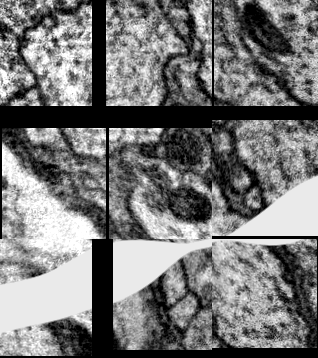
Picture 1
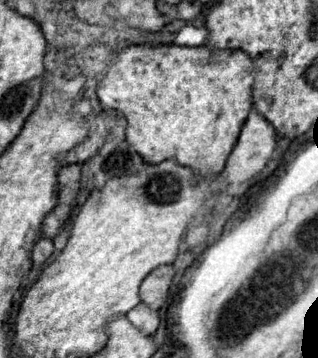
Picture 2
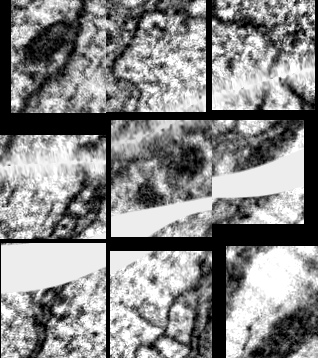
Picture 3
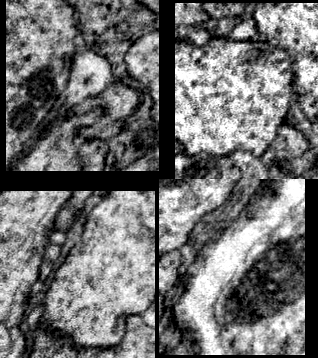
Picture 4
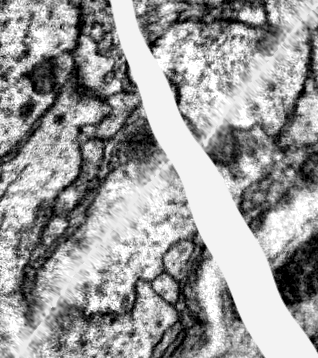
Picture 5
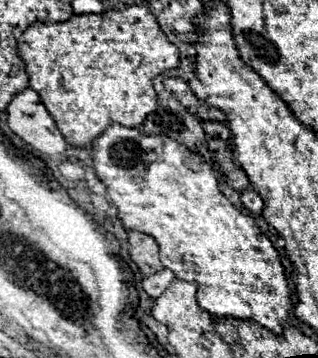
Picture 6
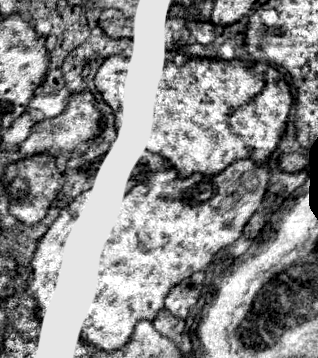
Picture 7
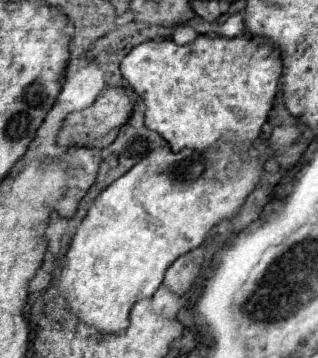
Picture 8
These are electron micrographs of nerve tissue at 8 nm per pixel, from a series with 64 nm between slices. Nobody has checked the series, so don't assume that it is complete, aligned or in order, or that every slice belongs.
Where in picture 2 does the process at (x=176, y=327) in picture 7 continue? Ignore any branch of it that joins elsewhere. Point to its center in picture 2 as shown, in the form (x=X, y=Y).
(x=148, y=321)

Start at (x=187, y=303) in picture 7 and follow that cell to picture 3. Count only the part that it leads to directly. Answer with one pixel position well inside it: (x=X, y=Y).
(x=184, y=317)

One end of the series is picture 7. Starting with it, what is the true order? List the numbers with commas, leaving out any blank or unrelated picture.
7, 8, 4, 5, 2, 6, 3, 1

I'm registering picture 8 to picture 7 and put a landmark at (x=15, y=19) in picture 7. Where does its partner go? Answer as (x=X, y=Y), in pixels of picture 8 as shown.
(x=27, y=8)

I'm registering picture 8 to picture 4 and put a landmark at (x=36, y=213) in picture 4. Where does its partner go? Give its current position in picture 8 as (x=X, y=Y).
(x=41, y=201)

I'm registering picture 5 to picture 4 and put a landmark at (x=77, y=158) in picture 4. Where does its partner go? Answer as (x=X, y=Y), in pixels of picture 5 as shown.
(x=75, y=154)

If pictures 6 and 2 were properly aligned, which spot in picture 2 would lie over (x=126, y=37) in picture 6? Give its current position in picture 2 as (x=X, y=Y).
(x=152, y=74)

